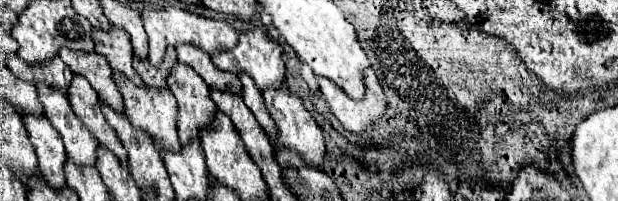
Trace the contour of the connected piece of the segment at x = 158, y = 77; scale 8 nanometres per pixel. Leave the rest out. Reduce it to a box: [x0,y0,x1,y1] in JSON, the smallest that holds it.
[134,48,176,88]

